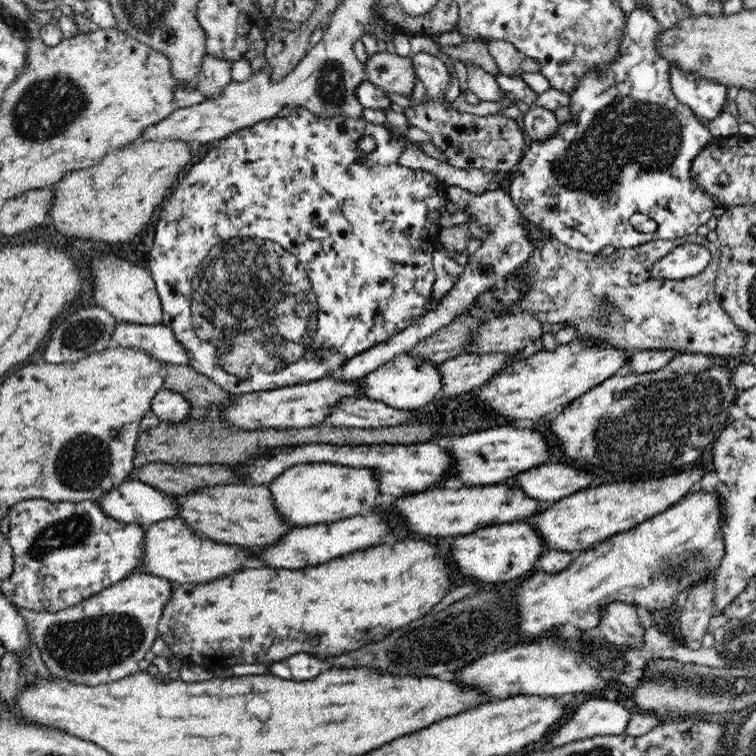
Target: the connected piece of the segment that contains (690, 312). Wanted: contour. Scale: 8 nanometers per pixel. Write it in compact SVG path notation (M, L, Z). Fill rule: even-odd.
M525 220L521 221L521 224L525 226L526 229L526 237L530 239L531 244L533 244L533 251L532 256L526 263L520 264L520 266L516 266L512 270L512 279L526 279L526 290L524 290L524 294L518 298L518 300L514 300L512 304L508 304L508 306L502 306L502 308L483 308L483 306L479 305L477 299L475 302L469 306L468 308L468 315L471 318L476 318L477 320L481 320L481 322L486 322L487 320L493 318L504 318L504 316L508 315L516 315L522 314L521 312L528 312L532 314L533 317L539 318L539 322L541 326L549 323L550 325L559 325L564 324L563 328L566 327L573 327L576 333L576 337L574 339L578 339L580 343L584 343L584 345L592 345L592 347L616 347L616 349L620 349L622 351L626 351L627 354L635 353L636 351L643 351L643 350L672 350L676 351L676 354L705 354L705 355L714 355L714 356L740 356L744 355L745 346L746 346L746 337L747 333L742 331L728 316L727 312L721 307L719 300L716 298L715 293L715 280L717 276L717 270L719 268L720 262L720 250L716 248L715 244L711 241L706 239L706 236L698 235L697 233L681 237L680 240L662 240L661 238L652 242L645 242L645 244L636 246L636 247L629 247L628 249L616 249L615 252L611 256L603 256L600 253L593 254L593 253L586 253L580 250L573 250L571 247L565 246L560 242L556 237L550 235L546 230L540 229L535 223L531 221ZM691 242L694 244L700 244L704 246L706 249L710 250L711 253L711 260L709 265L700 273L698 276L688 277L682 280L666 280L655 277L653 275L653 266L664 258L665 255L668 255L670 251L674 250L676 246L680 246L681 243Z

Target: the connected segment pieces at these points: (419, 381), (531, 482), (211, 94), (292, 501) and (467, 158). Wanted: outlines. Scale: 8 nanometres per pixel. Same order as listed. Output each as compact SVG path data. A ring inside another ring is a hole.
M404 359L384 363L376 370L372 370L370 374L358 379L357 382L360 397L383 402L392 408L411 411L432 402L438 397L438 392L442 388L440 369L436 369L436 364Z
M549 462L538 467L532 467L530 470L526 470L526 472L520 472L520 474L510 478L507 482L510 485L514 485L514 487L518 487L518 489L522 489L528 497L536 500L546 500L550 503L574 494L574 492L579 490L586 489L588 486L591 486L592 480L594 480L594 474L588 471Z
M204 54L197 90L202 93L205 100L217 99L224 87L231 83L230 69L232 64L233 62Z
M328 462L296 464L277 476L269 485L272 501L282 522L298 527L331 523L366 514L377 504L378 479L374 469L354 469Z
M426 52L412 53L410 61L414 65L416 80L420 80L425 87L425 96L419 104L402 109L402 114L410 125L430 135L430 142L445 155L442 161L456 168L495 170L499 174L504 174L520 162L528 139L517 121L500 112L478 116L459 111L452 107L452 102L446 100L446 88L450 84L446 64Z

